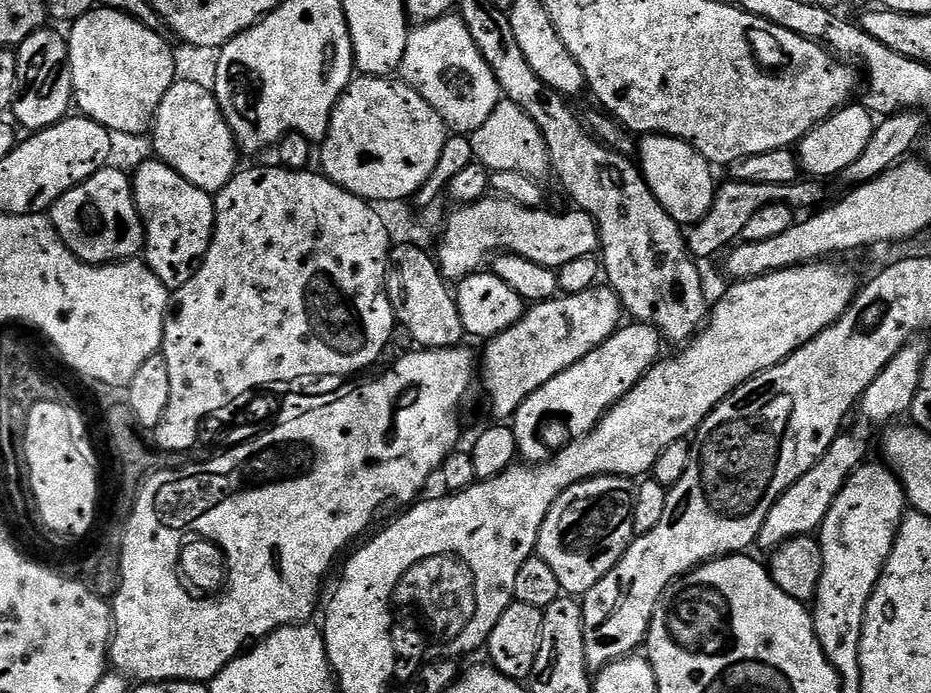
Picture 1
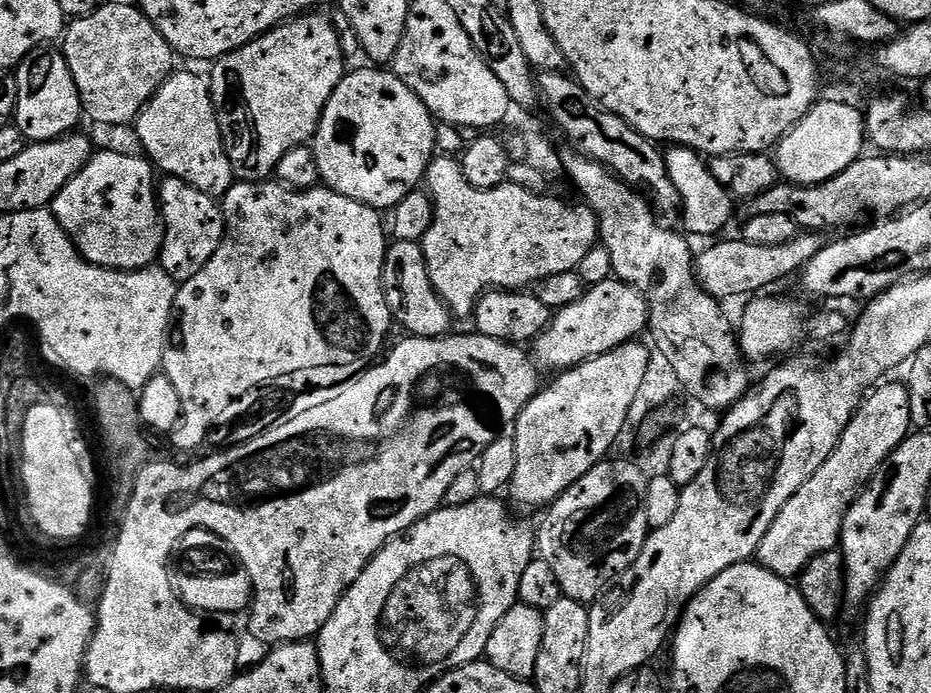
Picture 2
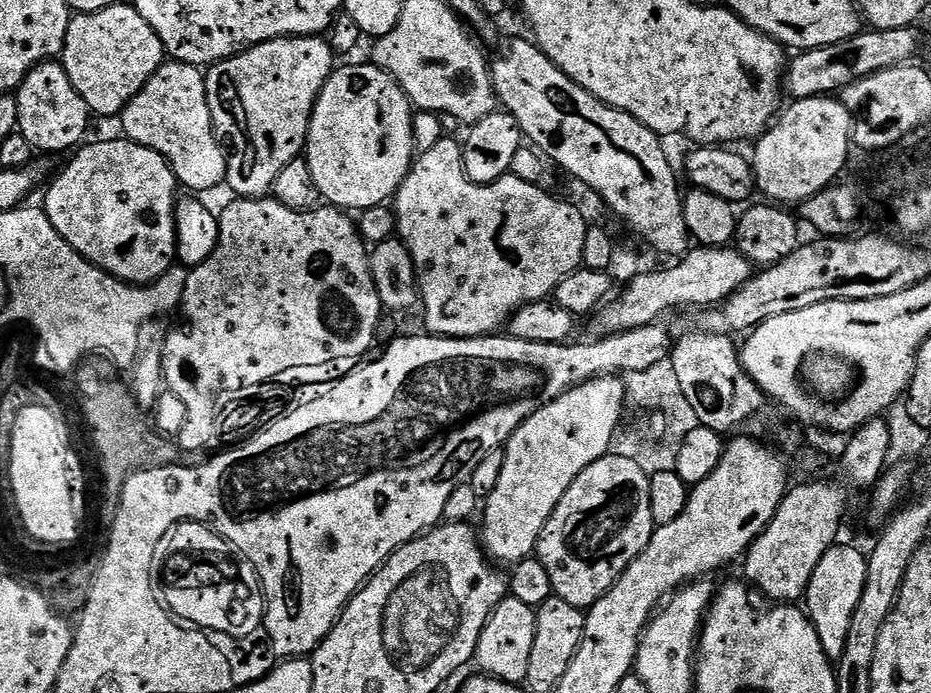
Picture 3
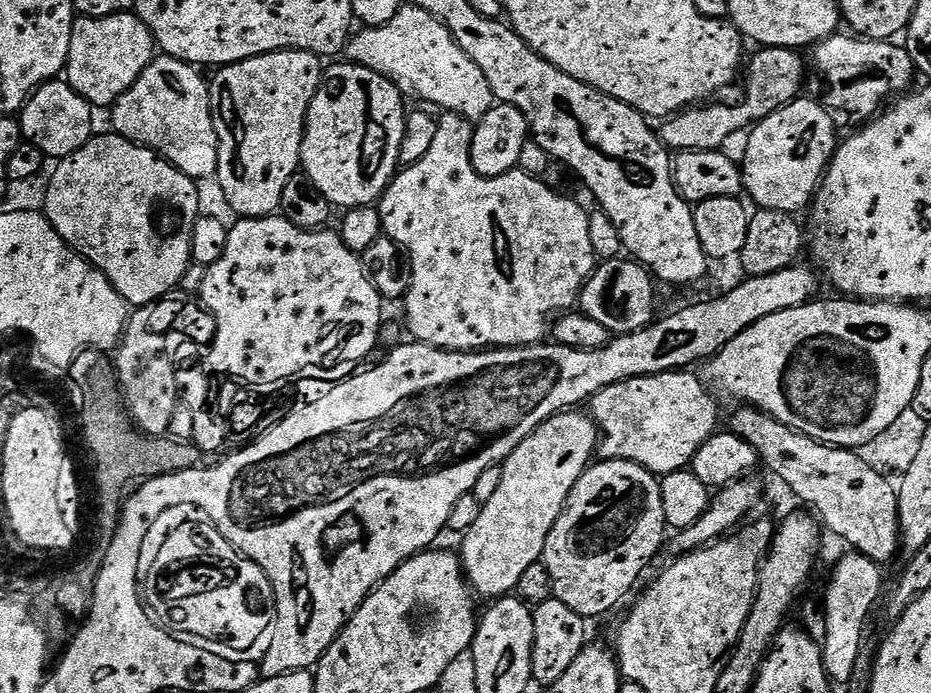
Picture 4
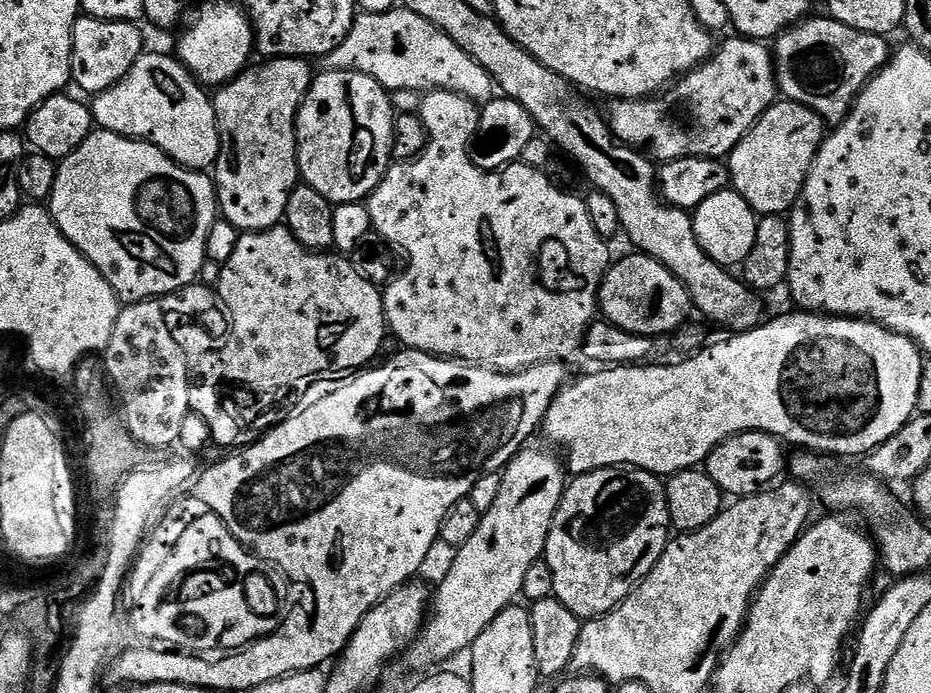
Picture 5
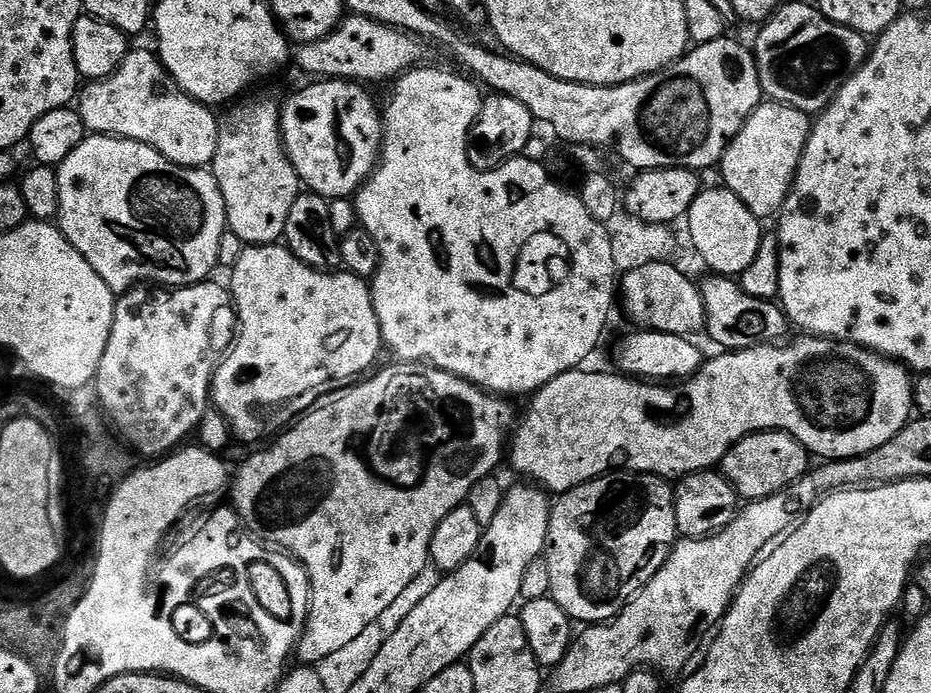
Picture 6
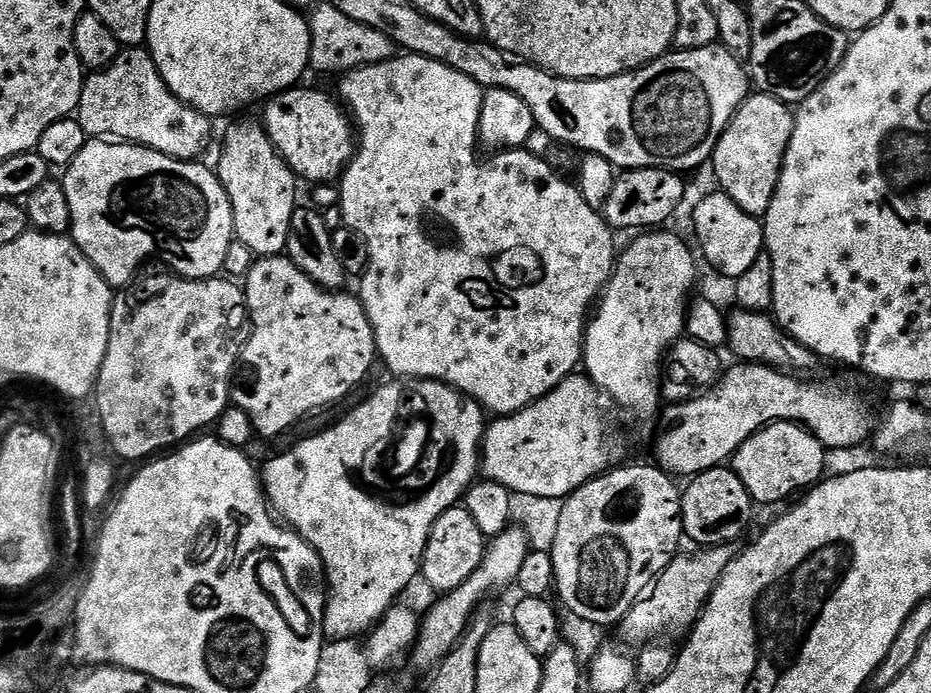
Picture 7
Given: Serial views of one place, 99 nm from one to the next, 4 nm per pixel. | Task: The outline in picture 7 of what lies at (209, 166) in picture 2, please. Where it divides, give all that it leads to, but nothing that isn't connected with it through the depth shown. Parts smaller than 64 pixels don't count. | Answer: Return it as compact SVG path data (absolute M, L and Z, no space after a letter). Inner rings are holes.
M144 46L124 48L109 68L93 71L85 79L78 119L89 138L111 138L116 142L139 144L141 148L152 148L155 152L173 156L175 160L189 162L195 161L203 154L204 147L212 136L213 124L209 117L184 104L167 88L149 49Z

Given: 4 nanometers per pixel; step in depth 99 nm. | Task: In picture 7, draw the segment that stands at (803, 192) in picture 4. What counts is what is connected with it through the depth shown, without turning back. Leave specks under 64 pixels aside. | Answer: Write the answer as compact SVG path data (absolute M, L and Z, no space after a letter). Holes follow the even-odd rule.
M763 94L749 95L728 123L728 129L724 131L714 150L710 168L716 171L719 191L738 202L738 206L742 206L746 214L763 218L768 212L795 129L793 109L778 98Z

